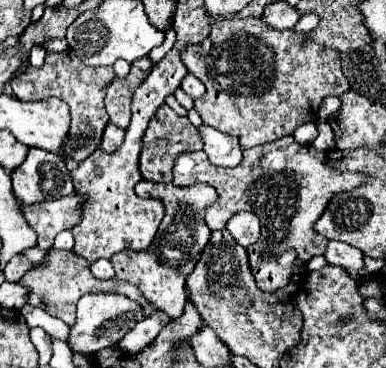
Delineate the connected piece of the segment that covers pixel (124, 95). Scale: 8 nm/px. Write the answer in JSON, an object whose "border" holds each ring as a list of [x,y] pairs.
{"border":[[[144,56],[142,60],[132,62],[132,70],[126,78],[114,78],[106,90],[106,112],[110,116],[110,122],[116,124],[118,128],[126,130],[130,124],[130,100],[132,94],[136,92],[136,88],[144,82],[144,78],[150,74],[154,62],[150,60],[150,56]]]}

